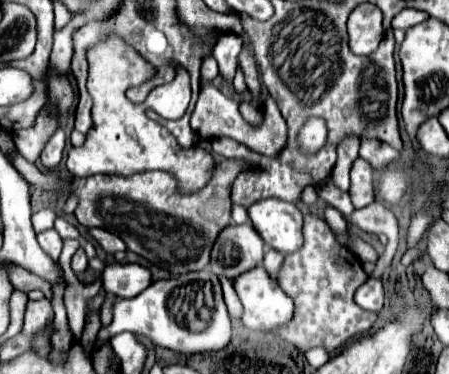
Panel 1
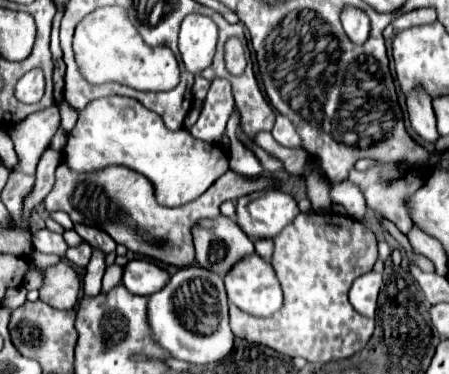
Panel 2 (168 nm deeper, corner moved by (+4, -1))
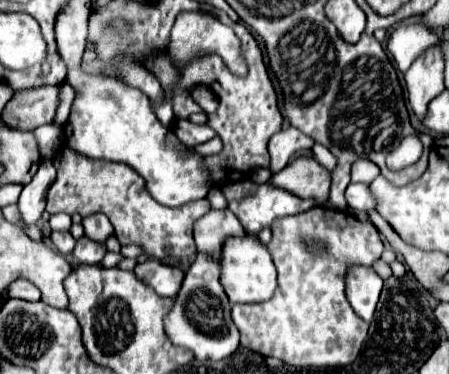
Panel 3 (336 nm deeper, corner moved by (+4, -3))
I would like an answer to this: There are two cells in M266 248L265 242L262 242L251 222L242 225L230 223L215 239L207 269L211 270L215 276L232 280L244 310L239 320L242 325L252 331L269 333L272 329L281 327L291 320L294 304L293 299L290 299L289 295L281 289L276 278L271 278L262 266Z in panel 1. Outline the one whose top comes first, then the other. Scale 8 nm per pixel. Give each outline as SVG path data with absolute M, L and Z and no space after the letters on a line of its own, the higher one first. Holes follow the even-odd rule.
M251 222L242 225L230 223L215 239L207 269L215 276L236 279L262 264L266 248Z
M262 264L253 267L252 270L245 271L242 275L238 275L232 282L244 310L239 321L247 329L269 333L272 329L285 325L293 317L293 299L285 294L276 278L271 278Z

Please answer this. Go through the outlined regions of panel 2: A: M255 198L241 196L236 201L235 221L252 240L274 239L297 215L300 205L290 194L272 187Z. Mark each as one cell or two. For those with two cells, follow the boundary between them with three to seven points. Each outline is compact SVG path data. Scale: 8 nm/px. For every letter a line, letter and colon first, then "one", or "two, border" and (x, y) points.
A: one

